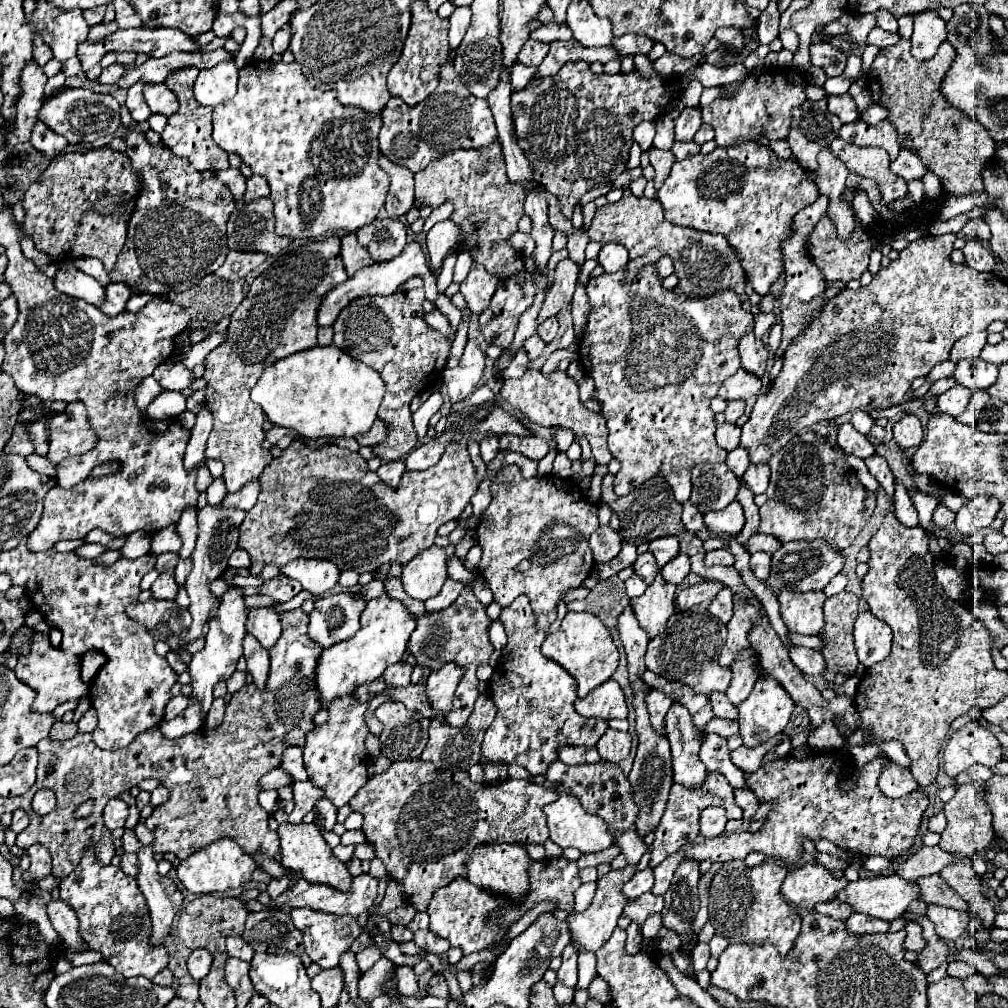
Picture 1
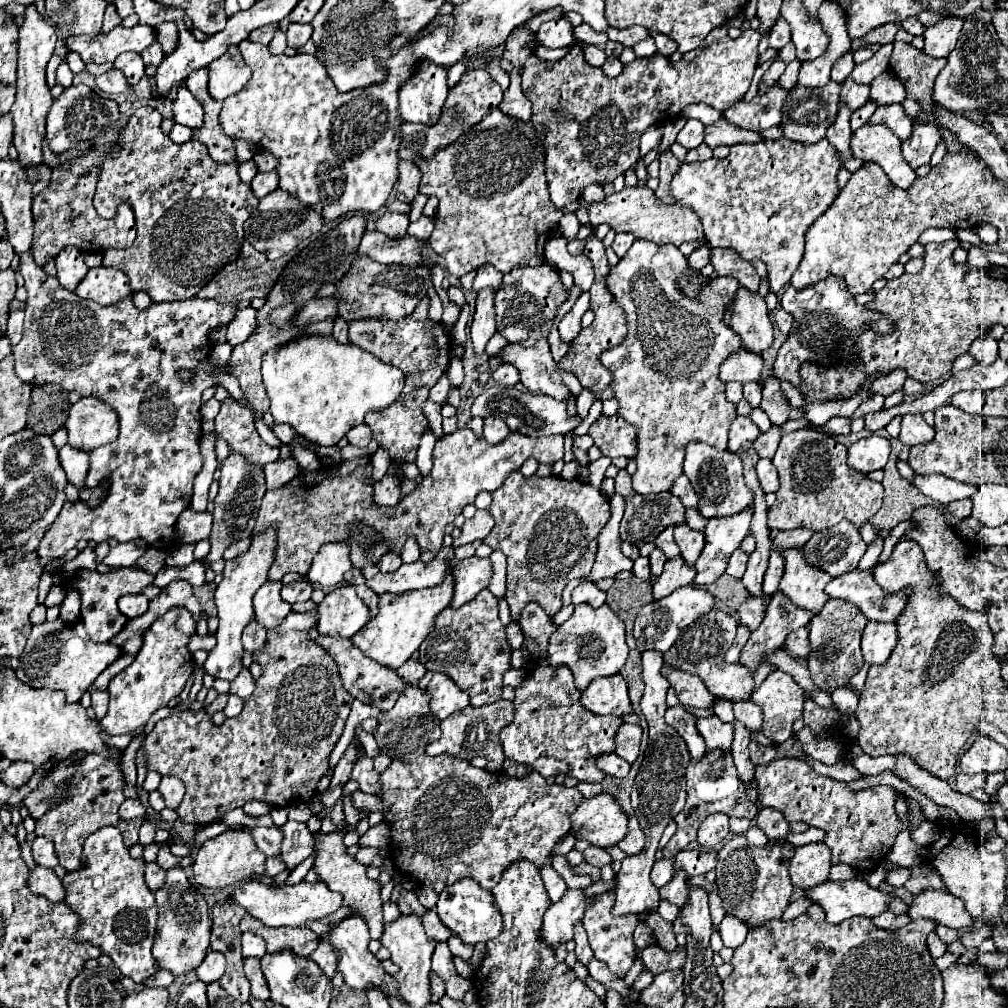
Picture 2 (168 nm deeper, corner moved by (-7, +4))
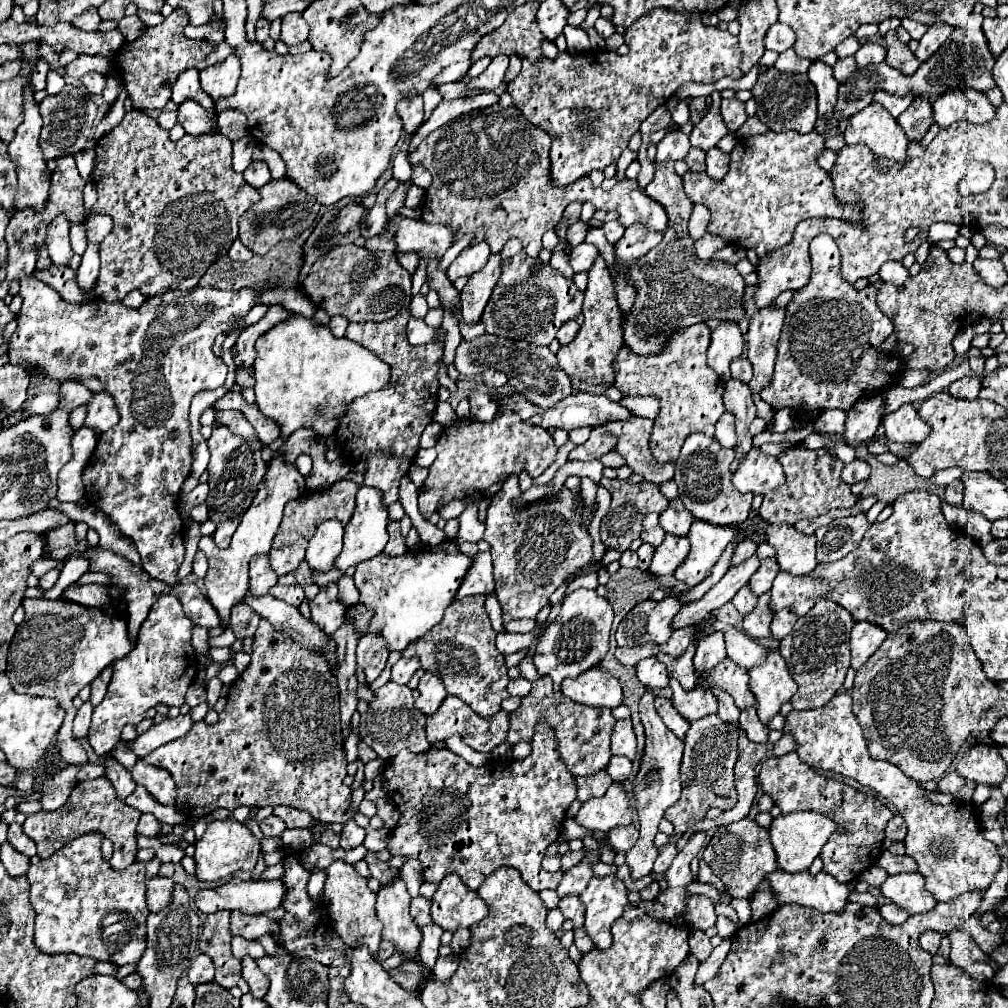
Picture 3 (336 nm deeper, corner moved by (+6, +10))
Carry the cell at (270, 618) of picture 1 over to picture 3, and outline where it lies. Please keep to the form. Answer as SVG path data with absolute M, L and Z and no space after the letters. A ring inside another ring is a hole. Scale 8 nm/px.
M267 555L253 559L253 563L249 565L249 577L251 577L251 587L249 587L249 591L251 591L251 595L255 595L255 597L267 595L269 587L277 585L277 573L269 567Z

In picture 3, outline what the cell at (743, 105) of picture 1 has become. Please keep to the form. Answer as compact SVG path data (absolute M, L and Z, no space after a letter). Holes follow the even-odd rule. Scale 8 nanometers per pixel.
M723 99L723 103L721 103L721 117L725 119L725 125L729 127L729 131L735 133L747 121L745 103L739 101L739 99Z

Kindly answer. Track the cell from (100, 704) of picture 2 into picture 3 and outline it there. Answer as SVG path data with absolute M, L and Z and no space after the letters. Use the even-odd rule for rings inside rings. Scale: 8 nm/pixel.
M107 667L107 669L91 683L91 697L89 697L89 701L91 701L93 705L97 705L97 703L103 699L105 691L107 691L109 679L111 679L111 667Z

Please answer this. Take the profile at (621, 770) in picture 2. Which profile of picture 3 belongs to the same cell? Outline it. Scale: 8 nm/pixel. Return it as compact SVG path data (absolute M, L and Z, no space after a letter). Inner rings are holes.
M611 757L609 765L605 767L605 771L609 773L609 777L617 783L617 781L623 781L629 777L631 773L631 761L627 757Z

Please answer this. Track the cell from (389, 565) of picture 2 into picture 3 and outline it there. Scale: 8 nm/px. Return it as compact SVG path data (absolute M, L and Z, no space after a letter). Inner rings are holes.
M391 521L389 527L387 527L387 531L389 531L389 543L387 543L387 547L385 547L383 553L389 555L389 557L399 557L399 555L407 553L405 539L399 533L399 521Z

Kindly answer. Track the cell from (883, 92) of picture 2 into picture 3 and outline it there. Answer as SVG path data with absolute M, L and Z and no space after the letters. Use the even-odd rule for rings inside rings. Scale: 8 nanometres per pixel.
M973 13L969 17L969 21L967 21L967 27L953 29L953 33L949 35L949 39L939 47L939 51L935 55L931 55L925 63L921 63L921 67L913 75L903 75L901 71L891 69L887 63L877 63L877 65L869 65L869 67L857 69L847 79L847 83L839 85L837 111L835 111L833 121L827 125L823 119L819 119L817 125L815 125L815 129L819 133L829 135L829 139L827 139L825 145L827 145L827 149L831 149L831 151L837 153L837 151L841 151L841 147L845 147L843 135L835 133L837 119L851 117L857 111L861 111L863 107L867 107L873 101L873 93L875 91L887 91L887 93L893 93L893 95L899 95L899 97L915 95L915 97L931 97L931 99L937 99L941 95L949 93L949 91L967 89L967 87L973 87L973 89L985 93L991 87L995 87L995 79L993 79L993 73L991 73L993 65L995 65L995 57L989 51L987 39L985 39L985 35L981 31L981 15Z

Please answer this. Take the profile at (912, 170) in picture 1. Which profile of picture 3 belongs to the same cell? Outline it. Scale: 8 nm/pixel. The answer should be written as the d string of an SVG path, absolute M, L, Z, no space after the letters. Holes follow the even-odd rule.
M917 97L911 103L911 107L899 115L897 123L901 125L901 129L909 141L921 141L923 135L927 133L927 129L935 123L933 121L933 109L931 109L929 101L923 97Z

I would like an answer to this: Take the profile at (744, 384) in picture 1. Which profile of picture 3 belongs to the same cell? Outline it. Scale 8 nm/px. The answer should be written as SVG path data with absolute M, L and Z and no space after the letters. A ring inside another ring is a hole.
M721 323L711 331L711 345L707 351L709 367L719 375L721 381L729 381L731 361L743 355L743 335L737 323Z

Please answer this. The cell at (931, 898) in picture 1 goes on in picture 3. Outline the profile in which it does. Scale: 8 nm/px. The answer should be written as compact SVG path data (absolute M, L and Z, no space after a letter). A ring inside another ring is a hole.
M887 851L881 853L877 861L889 875L899 875L899 873L917 873L917 863L909 855L891 855Z

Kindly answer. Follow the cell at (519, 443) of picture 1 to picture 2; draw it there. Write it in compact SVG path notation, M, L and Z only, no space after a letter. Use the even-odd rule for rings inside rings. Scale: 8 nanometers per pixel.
M460 429L452 435L444 435L442 439L436 441L434 445L434 467L430 471L428 477L424 477L422 485L416 487L416 491L408 497L404 497L402 503L398 503L396 507L390 509L380 509L378 505L374 505L372 501L372 485L366 481L372 481L372 469L370 469L370 461L368 457L358 457L354 461L344 461L338 467L328 467L328 469L320 469L320 471L304 471L300 469L300 475L296 479L292 479L290 483L286 483L280 489L268 491L262 499L262 507L258 511L258 519L256 519L256 527L254 533L258 533L258 529L268 529L272 525L278 525L278 551L276 551L276 559L268 571L268 579L270 581L280 581L286 573L300 573L302 575L302 563L310 563L310 559L302 557L302 529L312 529L312 543L308 543L308 547L316 549L316 541L320 543L328 543L328 541L346 541L350 545L352 551L352 559L354 559L354 567L364 567L366 563L378 563L382 555L386 555L390 549L396 547L398 539L402 535L410 535L416 533L418 537L418 545L420 551L440 551L442 549L442 537L444 537L444 527L448 523L454 521L456 515L462 513L462 509L470 503L474 503L476 495L480 491L496 491L498 487L502 487L502 481L506 481L506 477L512 471L518 471L522 467L522 463L526 459L534 457L538 463L546 463L546 465L554 465L558 459L564 457L564 437L562 435L550 435L550 437L526 437L522 433L510 433L504 441L500 441L498 445L490 445L486 443L484 437L474 437L474 433L470 429ZM374 529L384 529L382 533L382 541L370 543L368 545L368 533L376 533Z

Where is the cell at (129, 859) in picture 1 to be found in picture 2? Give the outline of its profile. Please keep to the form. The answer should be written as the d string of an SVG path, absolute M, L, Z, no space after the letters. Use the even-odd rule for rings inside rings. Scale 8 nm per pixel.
M146 863L146 885L152 891L158 891L164 885L164 869L160 869L156 863Z

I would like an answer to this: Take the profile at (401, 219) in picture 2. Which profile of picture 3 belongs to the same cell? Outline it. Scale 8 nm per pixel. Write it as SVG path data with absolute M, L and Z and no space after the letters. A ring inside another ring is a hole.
M407 183L407 185L399 185L395 191L393 191L393 195L387 199L387 217L393 217L393 215L397 215L397 211L405 205L405 195L407 195L407 189L409 189L411 185Z

